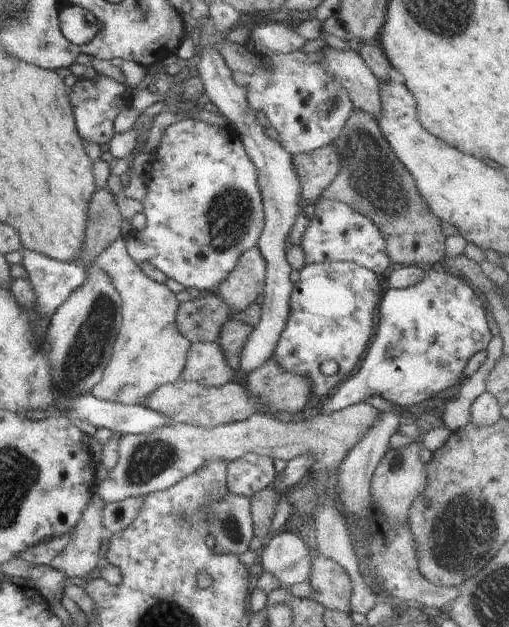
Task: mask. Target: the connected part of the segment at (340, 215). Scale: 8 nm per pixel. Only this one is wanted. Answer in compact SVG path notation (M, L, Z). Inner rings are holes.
M318 199L315 214L309 219L308 228L299 244L305 254L305 264L326 261L348 261L371 270L375 275L386 272L392 261L387 253L387 244L376 225L350 208L348 204L330 199Z

